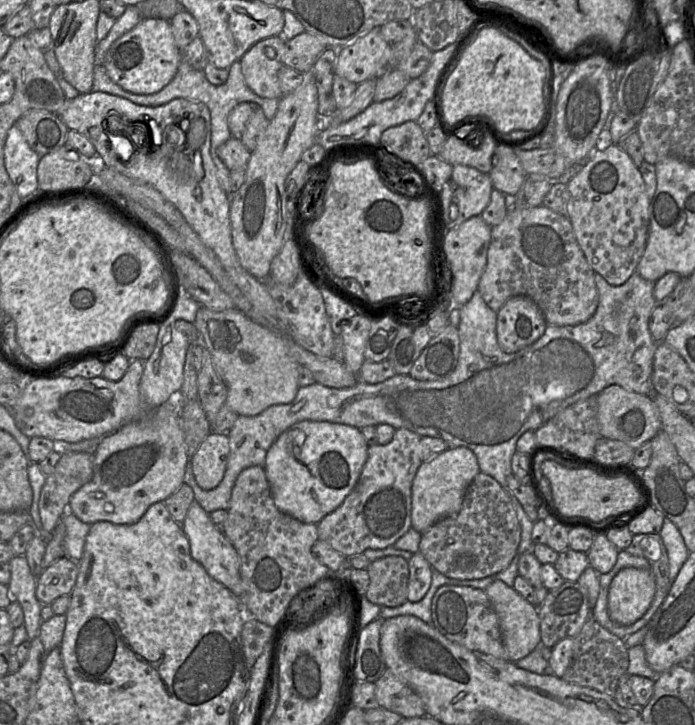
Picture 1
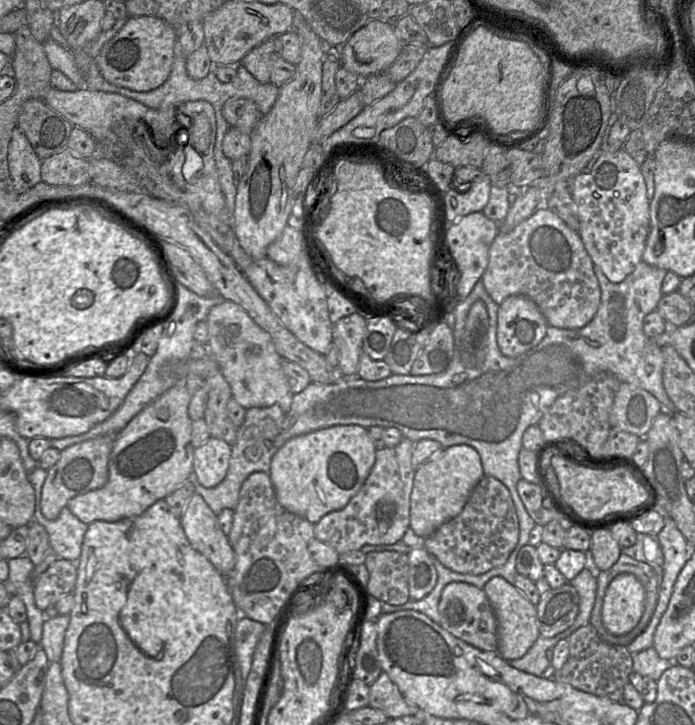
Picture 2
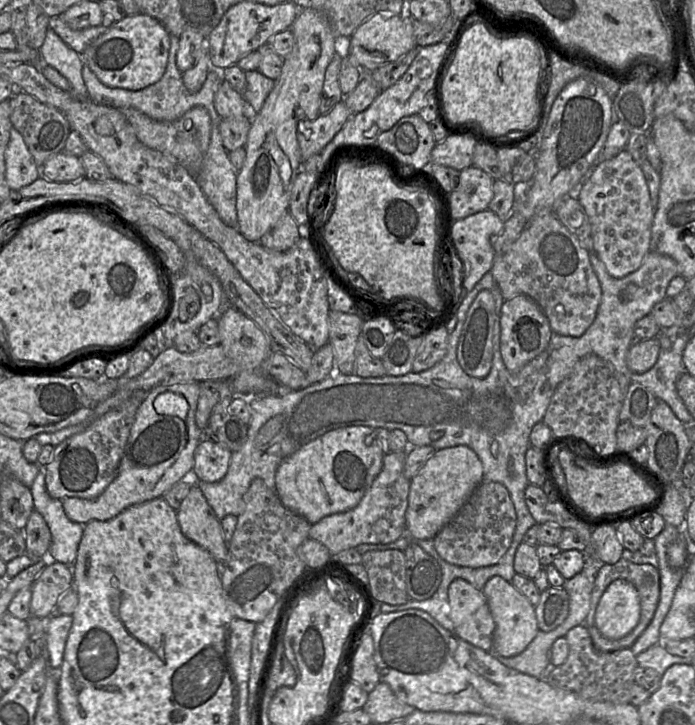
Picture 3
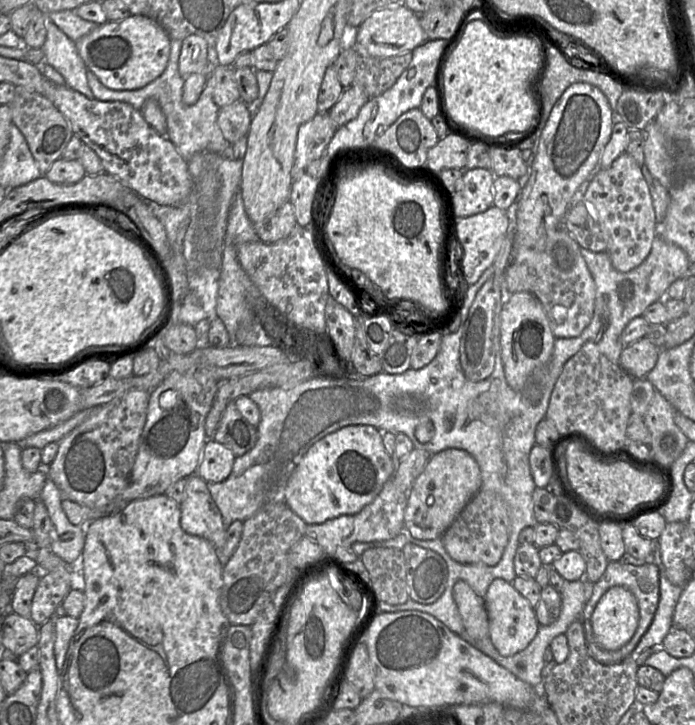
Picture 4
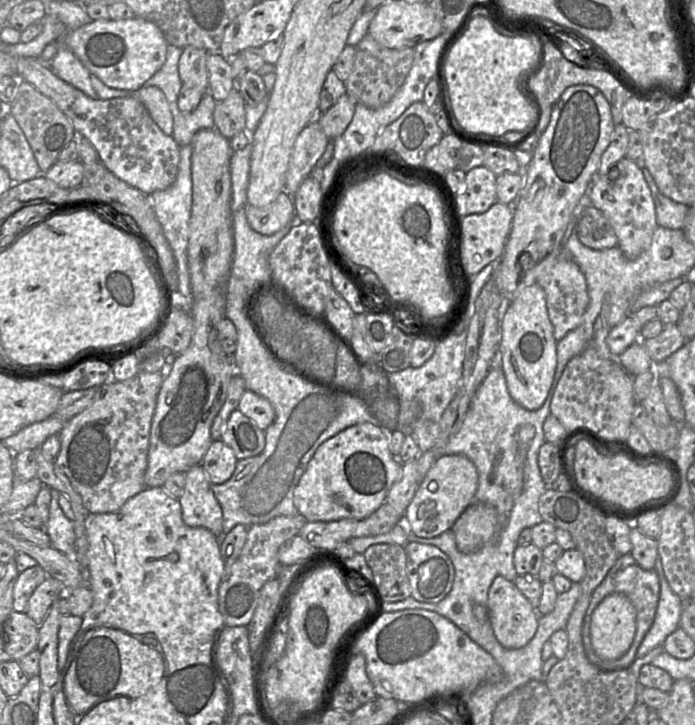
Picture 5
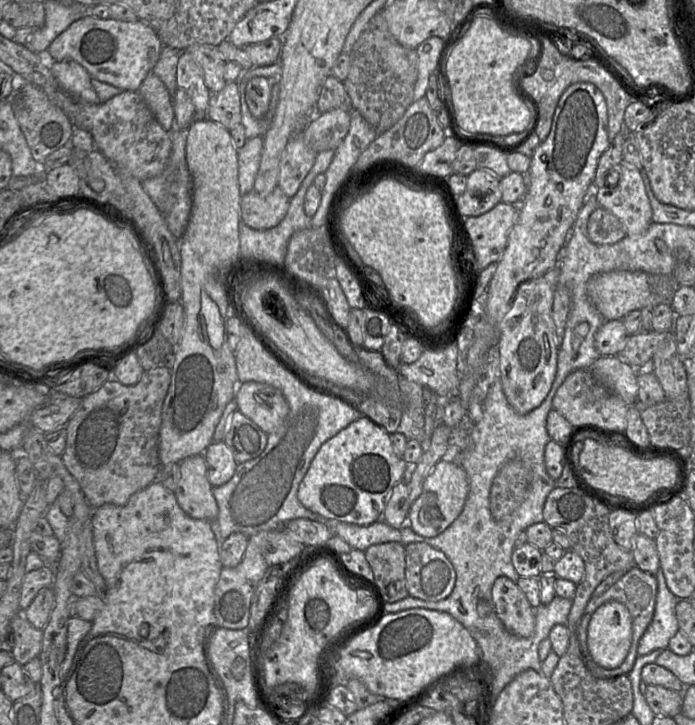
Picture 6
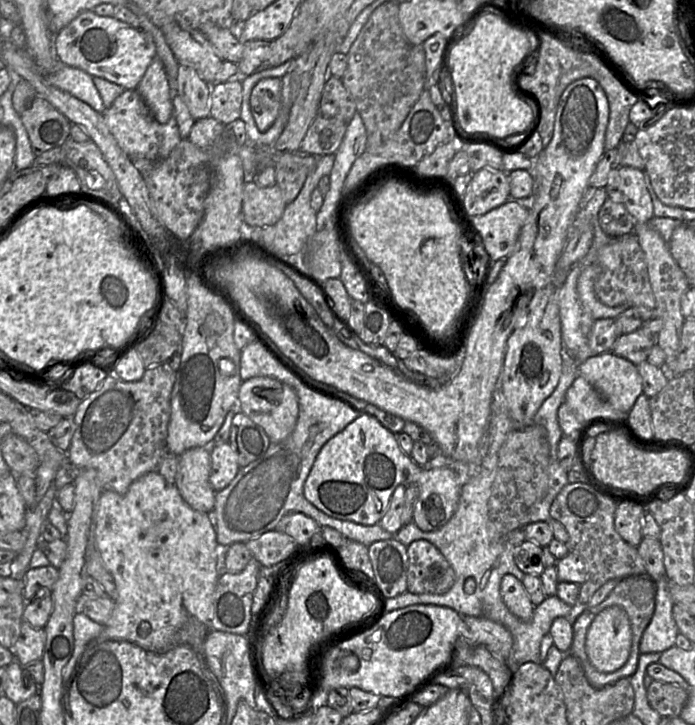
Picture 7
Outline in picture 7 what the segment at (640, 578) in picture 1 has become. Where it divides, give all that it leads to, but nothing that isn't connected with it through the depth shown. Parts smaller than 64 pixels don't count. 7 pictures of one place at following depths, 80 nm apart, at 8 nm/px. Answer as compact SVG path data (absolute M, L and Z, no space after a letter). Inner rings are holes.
M610 606L598 613L586 635L588 658L602 673L621 669L630 656L631 644L631 623L619 606Z

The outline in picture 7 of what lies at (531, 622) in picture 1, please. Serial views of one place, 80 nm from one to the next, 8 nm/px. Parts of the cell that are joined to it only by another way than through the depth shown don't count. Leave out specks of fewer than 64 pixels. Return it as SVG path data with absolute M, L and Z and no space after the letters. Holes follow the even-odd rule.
M512 574L502 577L500 594L509 611L523 622L529 622L533 616L532 604L522 582Z

